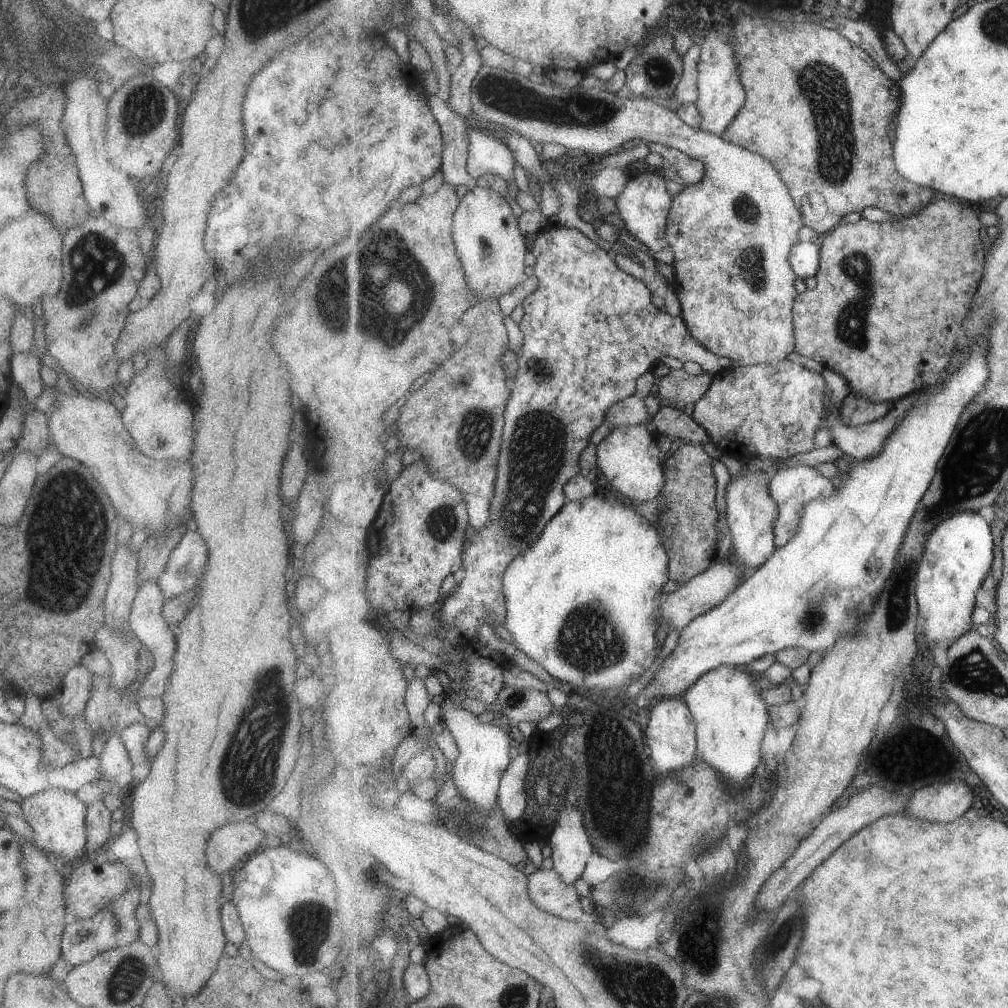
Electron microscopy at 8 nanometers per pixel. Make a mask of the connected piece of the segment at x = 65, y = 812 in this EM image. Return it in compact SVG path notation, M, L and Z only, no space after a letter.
M49 788L23 797L21 802L22 818L33 830L34 844L44 852L60 858L68 865L86 854L88 832L85 822L87 806L76 797L75 793L61 788Z

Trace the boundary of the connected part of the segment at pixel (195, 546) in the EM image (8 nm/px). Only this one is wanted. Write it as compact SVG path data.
M186 531L182 534L176 548L172 550L166 570L158 576L157 584L160 586L166 599L176 598L178 594L188 590L195 590L200 584L204 572L208 568L208 546L199 531Z

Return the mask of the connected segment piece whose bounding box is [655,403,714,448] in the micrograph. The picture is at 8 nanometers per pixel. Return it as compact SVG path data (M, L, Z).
M664 403L655 416L655 424L660 434L670 438L681 438L710 448L714 444L710 432L692 416L688 416L682 405Z

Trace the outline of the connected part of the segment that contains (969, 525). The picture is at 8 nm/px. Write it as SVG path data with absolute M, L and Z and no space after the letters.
M960 512L946 518L928 538L926 554L918 572L920 640L926 636L928 648L938 656L945 654L966 634L977 630L974 612L983 599L978 593L990 576L996 558L996 536L982 512Z

